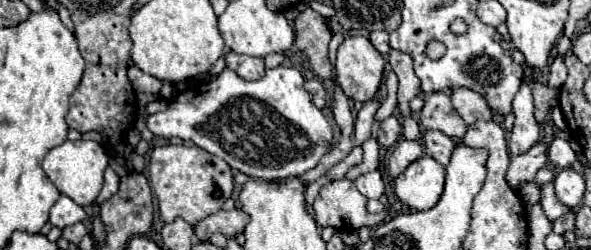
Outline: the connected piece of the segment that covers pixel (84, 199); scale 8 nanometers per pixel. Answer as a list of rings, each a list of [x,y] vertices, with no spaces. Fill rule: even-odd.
[[[66,140],[64,144],[52,148],[44,158],[44,172],[54,182],[54,186],[60,190],[60,194],[66,194],[80,206],[88,206],[96,200],[96,196],[102,190],[104,184],[104,170],[108,166],[108,154],[106,150],[94,142],[94,140]]]

